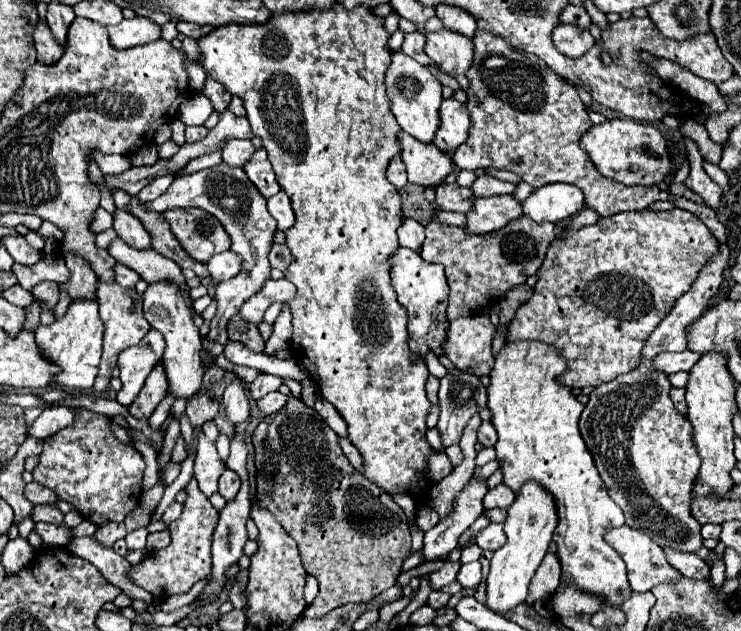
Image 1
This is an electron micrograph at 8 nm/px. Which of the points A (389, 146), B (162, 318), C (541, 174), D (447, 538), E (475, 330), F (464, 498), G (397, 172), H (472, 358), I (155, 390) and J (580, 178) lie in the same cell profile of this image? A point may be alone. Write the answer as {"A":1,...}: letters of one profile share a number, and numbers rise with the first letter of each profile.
{"A":1,"B":2,"C":3,"D":4,"E":5,"F":4,"G":6,"H":5,"I":7,"J":3}

